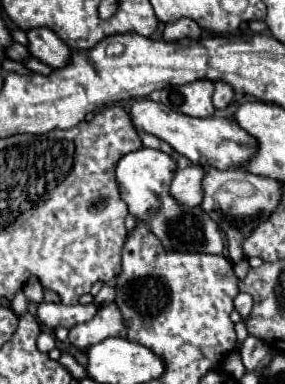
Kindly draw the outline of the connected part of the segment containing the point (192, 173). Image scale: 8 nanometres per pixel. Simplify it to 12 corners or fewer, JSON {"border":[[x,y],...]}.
{"border":[[203,165],[179,169],[171,195],[189,207],[203,201]]}

